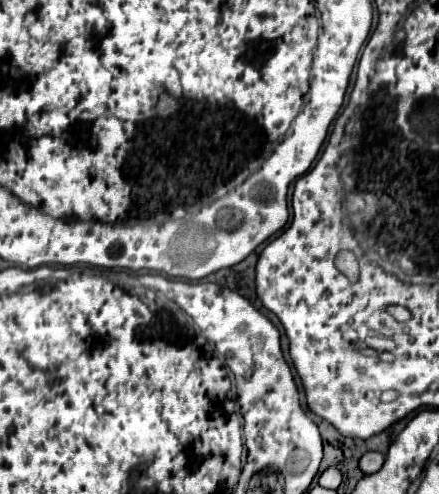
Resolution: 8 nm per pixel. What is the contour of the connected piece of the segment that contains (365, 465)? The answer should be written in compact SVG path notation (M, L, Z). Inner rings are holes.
M367 452L367 454L361 458L359 468L363 470L363 474L375 474L375 472L381 470L383 462L385 462L385 456L383 456L383 454L379 454L379 452Z

